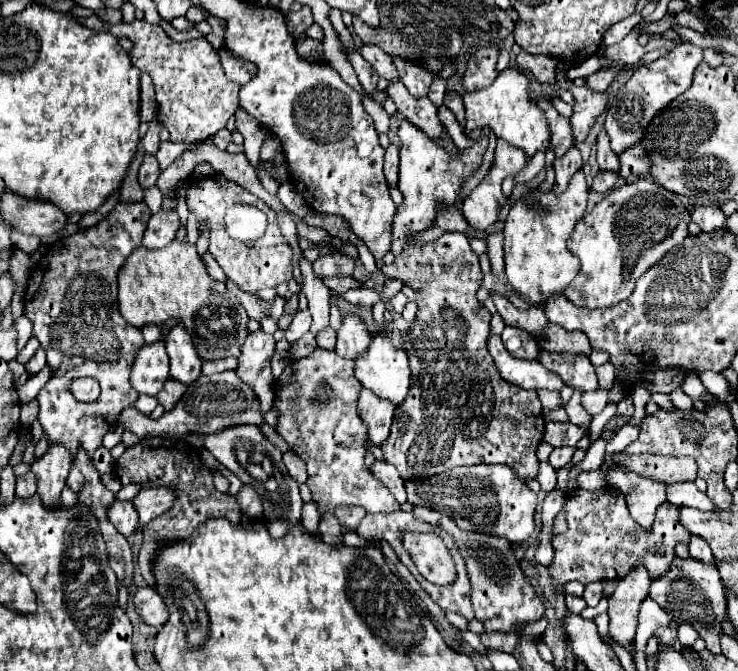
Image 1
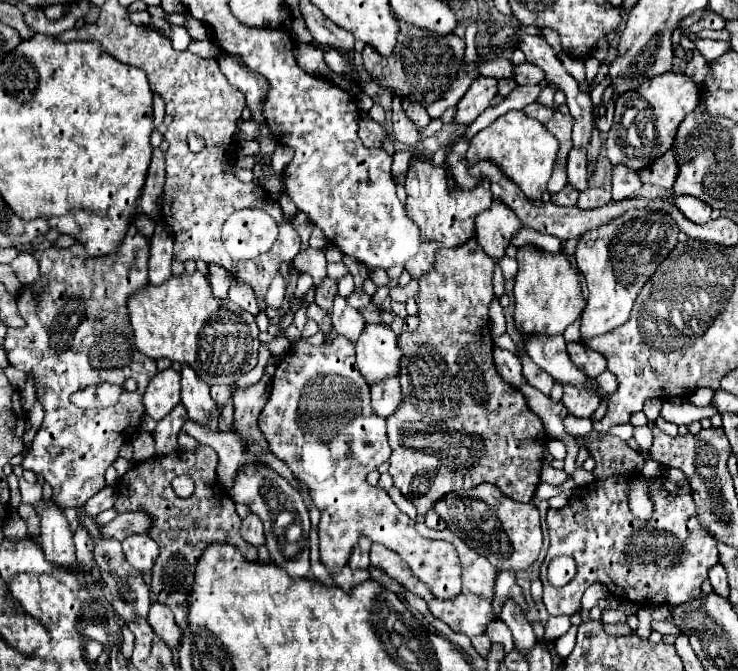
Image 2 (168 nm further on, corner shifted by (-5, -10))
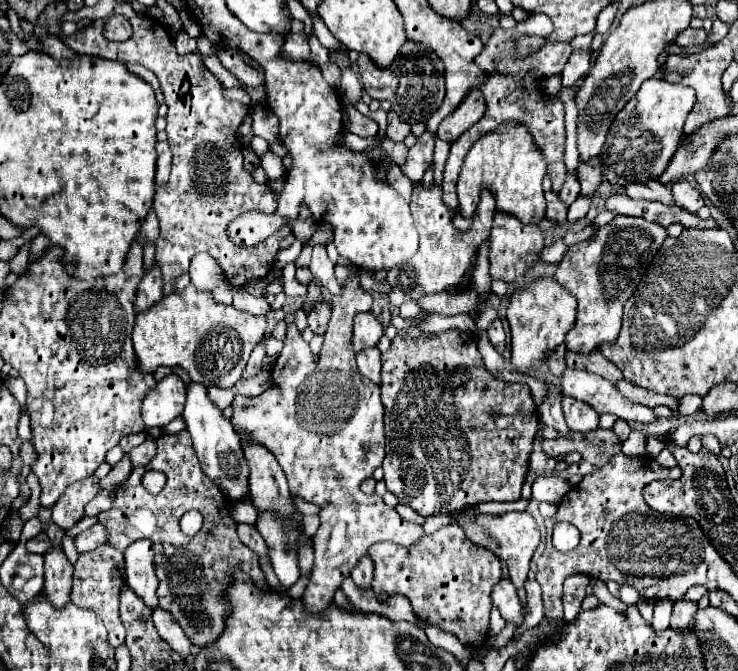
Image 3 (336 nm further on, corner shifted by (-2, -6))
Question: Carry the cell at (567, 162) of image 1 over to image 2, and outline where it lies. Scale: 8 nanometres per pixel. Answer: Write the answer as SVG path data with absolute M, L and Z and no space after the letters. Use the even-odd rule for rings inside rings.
M567 184L559 194L551 194L551 202L555 206L567 206L567 208L571 208L571 206L577 204L577 196L579 196L579 192Z

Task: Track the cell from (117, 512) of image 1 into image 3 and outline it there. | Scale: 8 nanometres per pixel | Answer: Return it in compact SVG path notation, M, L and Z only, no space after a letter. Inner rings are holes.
M136 540L124 552L126 582L144 598L150 608L158 606L156 588L158 578L154 574L154 548L150 540Z

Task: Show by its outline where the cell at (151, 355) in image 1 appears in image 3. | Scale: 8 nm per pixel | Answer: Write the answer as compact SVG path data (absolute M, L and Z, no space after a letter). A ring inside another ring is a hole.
M176 374L164 376L142 402L142 420L148 428L166 426L184 410L184 382Z

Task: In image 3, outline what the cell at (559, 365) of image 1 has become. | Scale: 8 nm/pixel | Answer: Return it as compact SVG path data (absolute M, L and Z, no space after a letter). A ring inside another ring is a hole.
M562 396L562 410L564 410L568 428L574 432L588 432L598 426L596 410L592 410L592 406L588 406L576 398Z

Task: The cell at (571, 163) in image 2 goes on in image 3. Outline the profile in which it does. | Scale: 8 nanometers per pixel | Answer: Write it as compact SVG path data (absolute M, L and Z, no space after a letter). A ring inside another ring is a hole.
M568 172L566 174L566 182L564 182L562 190L560 190L560 198L570 206L578 198L578 194L580 194L580 182L572 172Z

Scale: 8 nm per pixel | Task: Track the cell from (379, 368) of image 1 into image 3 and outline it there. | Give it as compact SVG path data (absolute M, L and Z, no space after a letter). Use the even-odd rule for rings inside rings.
M372 312L356 314L356 318L354 318L354 334L352 334L354 352L362 352L362 350L368 350L368 348L374 348L380 342L382 334L384 334L382 324Z

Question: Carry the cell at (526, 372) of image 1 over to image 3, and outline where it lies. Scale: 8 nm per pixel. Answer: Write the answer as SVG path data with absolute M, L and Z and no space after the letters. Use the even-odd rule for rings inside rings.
M496 320L496 322L492 324L492 328L488 330L488 338L490 338L490 342L492 342L492 344L496 344L496 350L498 350L498 352L502 352L502 350L504 350L504 344L506 344L506 342L504 342L504 338L506 338L506 336L504 336L502 322L500 322L500 320Z

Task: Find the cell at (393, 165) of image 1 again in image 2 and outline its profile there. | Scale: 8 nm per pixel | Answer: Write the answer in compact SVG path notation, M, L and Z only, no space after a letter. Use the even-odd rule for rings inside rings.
M399 150L395 156L393 156L393 176L395 176L395 182L397 184L403 184L405 182L405 172L409 170L409 162L411 158L415 156L421 156L419 152L415 150Z

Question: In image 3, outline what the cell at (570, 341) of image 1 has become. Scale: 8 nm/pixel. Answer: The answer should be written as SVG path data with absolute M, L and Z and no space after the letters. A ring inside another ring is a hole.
M566 350L566 364L570 368L578 368L578 370L590 370L594 374L600 374L602 378L608 378L610 382L616 382L618 378L622 378L620 370L608 362L600 350L594 350L592 354L580 354L574 350Z

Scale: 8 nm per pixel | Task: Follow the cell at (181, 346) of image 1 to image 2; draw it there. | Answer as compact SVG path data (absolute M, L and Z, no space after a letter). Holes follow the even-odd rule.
M187 366L181 370L181 404L187 410L187 416L211 430L219 428L219 408L209 396L209 386Z

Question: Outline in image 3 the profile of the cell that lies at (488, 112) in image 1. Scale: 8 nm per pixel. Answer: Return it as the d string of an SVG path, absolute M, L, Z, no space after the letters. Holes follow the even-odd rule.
M502 122L496 130L484 134L466 154L460 176L458 176L458 202L460 202L460 214L464 218L468 218L478 204L478 194L482 188L488 188L494 198L496 198L496 210L514 214L516 218L520 218L520 222L524 224L538 224L544 214L546 214L546 200L544 200L544 190L542 190L542 178L546 174L546 158L542 154L542 150L536 146L532 134L528 132L528 128L520 122Z

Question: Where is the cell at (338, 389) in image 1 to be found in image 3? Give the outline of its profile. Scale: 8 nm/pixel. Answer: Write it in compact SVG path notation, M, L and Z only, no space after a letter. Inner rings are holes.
M352 266L352 278L346 282L344 294L334 296L331 304L332 316L327 328L327 342L323 344L318 356L314 356L308 342L302 340L296 324L288 324L284 348L272 368L272 386L256 398L237 395L234 398L234 414L230 418L236 432L248 432L254 440L272 450L288 478L290 492L320 508L320 528L314 536L314 568L304 592L304 602L308 602L308 610L316 612L324 610L324 606L332 602L336 588L340 588L342 580L350 576L352 566L356 566L358 558L366 554L368 546L390 540L410 550L424 538L424 528L416 522L406 522L404 518L400 518L394 508L384 504L382 496L366 496L364 492L360 492L362 480L372 476L372 472L382 466L384 460L384 404L380 402L380 388L368 382L368 378L362 380L356 368L356 352L350 344L352 320L356 314L370 311L373 304L371 295L364 292L358 284L356 266Z

